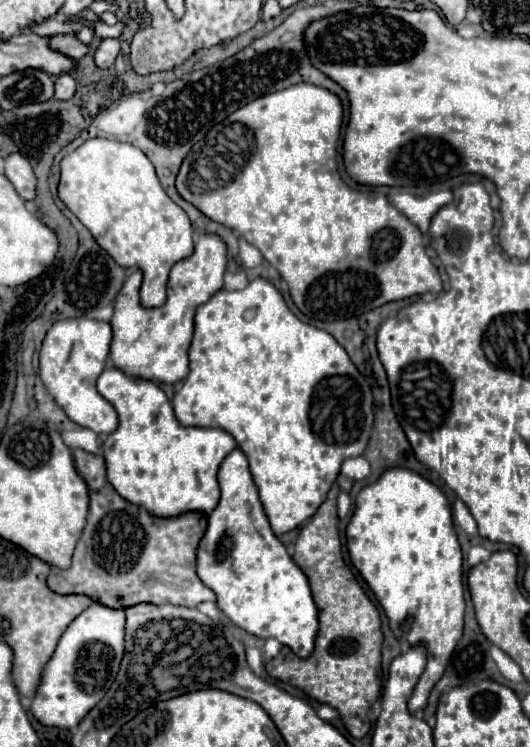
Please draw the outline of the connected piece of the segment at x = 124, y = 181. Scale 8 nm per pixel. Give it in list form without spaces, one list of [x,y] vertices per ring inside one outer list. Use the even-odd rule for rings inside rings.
[[[92,138],[62,158],[60,168],[60,200],[120,266],[136,266],[144,272],[142,304],[146,308],[162,306],[168,272],[178,260],[194,252],[194,242],[186,212],[168,198],[148,156],[126,142]]]

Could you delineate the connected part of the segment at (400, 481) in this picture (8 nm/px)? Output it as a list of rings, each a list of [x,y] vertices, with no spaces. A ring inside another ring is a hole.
[[[400,466],[386,470],[382,478],[378,478],[374,484],[364,486],[356,496],[356,506],[358,508],[354,510],[350,524],[346,528],[348,552],[352,564],[358,568],[358,572],[368,582],[368,586],[374,590],[380,606],[384,608],[390,620],[390,628],[394,630],[398,640],[400,642],[406,640],[410,644],[422,642],[428,648],[426,670],[420,676],[420,682],[414,688],[414,694],[408,702],[410,712],[416,714],[426,706],[430,690],[442,678],[444,668],[452,656],[452,650],[462,638],[462,628],[464,628],[466,604],[464,604],[464,586],[462,586],[462,550],[456,538],[452,510],[446,496],[432,482]]]

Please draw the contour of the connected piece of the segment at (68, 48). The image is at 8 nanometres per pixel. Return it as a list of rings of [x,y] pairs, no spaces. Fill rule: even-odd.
[[[56,34],[50,38],[48,46],[50,46],[50,50],[62,52],[62,54],[76,58],[76,60],[88,52],[88,46],[84,46],[74,34]]]

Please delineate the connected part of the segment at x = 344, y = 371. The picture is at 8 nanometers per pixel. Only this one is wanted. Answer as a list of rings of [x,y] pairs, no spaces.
[[[256,278],[252,280],[244,290],[236,290],[236,292],[226,292],[220,290],[216,292],[206,304],[202,304],[196,310],[196,328],[194,328],[194,338],[192,338],[192,346],[190,346],[190,374],[186,376],[182,388],[174,394],[172,398],[172,406],[176,412],[176,418],[182,426],[202,426],[202,428],[222,428],[226,432],[230,432],[238,446],[246,452],[248,462],[250,462],[250,472],[254,476],[254,482],[260,490],[260,500],[264,506],[264,512],[270,520],[272,530],[280,536],[284,532],[294,530],[296,526],[300,526],[302,522],[306,522],[310,516],[314,516],[314,512],[320,508],[320,504],[324,502],[330,486],[334,484],[340,466],[346,458],[352,456],[360,456],[368,444],[370,438],[370,430],[372,430],[372,420],[374,420],[374,410],[372,410],[372,390],[370,384],[366,382],[366,378],[362,380],[360,372],[356,370],[356,366],[352,364],[352,360],[348,358],[346,350],[334,340],[334,336],[330,336],[328,332],[314,328],[310,324],[304,324],[302,320],[298,320],[290,308],[286,306],[282,294],[264,278]]]

